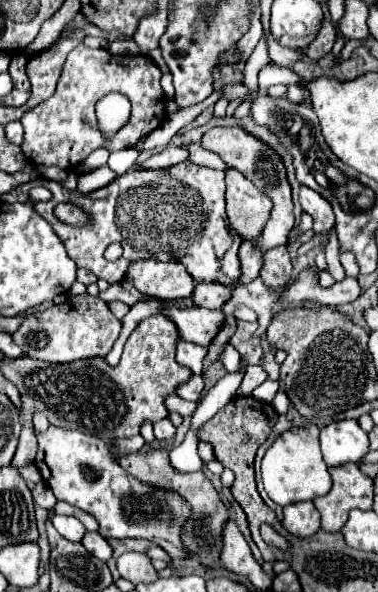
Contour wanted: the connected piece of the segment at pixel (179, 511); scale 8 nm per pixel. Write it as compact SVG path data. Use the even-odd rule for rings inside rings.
M49 425L49 429L39 439L39 453L37 453L37 469L41 471L43 479L53 489L53 495L59 501L67 501L87 513L91 513L99 523L99 533L105 539L125 539L125 537L143 537L155 541L163 547L171 559L187 559L185 551L181 549L179 533L181 525L189 515L189 505L177 497L173 491L161 491L149 485L143 485L135 477L131 477L117 461L113 461L107 445L103 439L69 431L57 429ZM81 467L93 467L97 471L95 481L87 481L81 475Z

